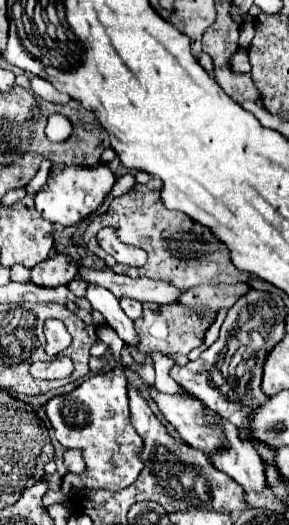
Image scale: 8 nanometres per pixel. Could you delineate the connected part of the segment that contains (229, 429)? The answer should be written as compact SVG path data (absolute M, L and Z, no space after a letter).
M223 418L219 420L229 438L229 450L221 450L209 456L211 464L217 466L217 470L229 474L245 490L255 490L257 494L261 494L261 490L265 490L265 480L263 480L265 474L263 474L263 462L259 454L249 442L241 442L237 426L233 426L229 420Z

